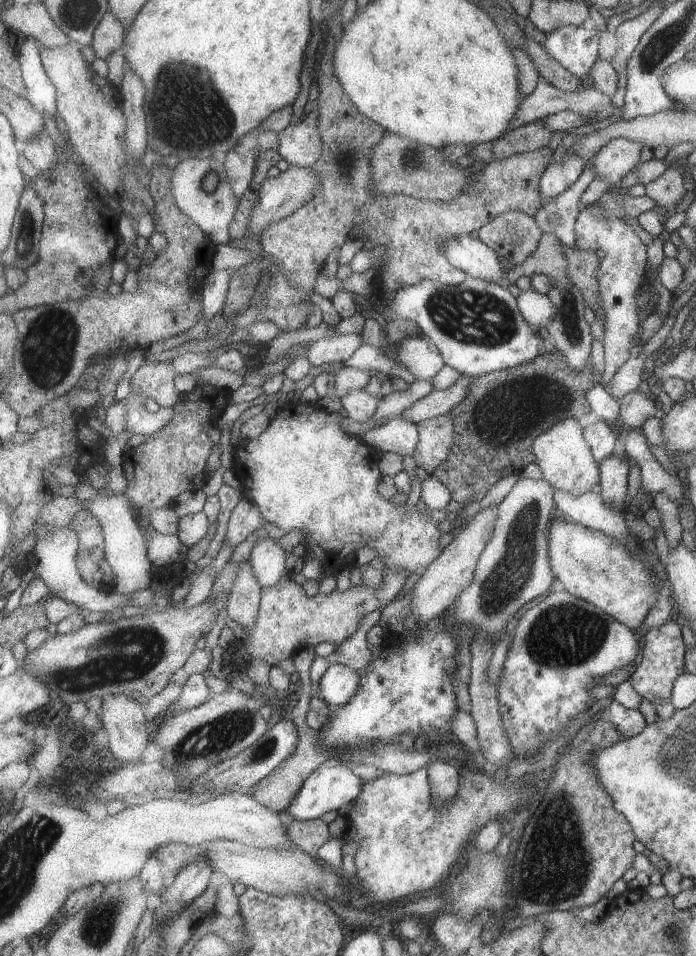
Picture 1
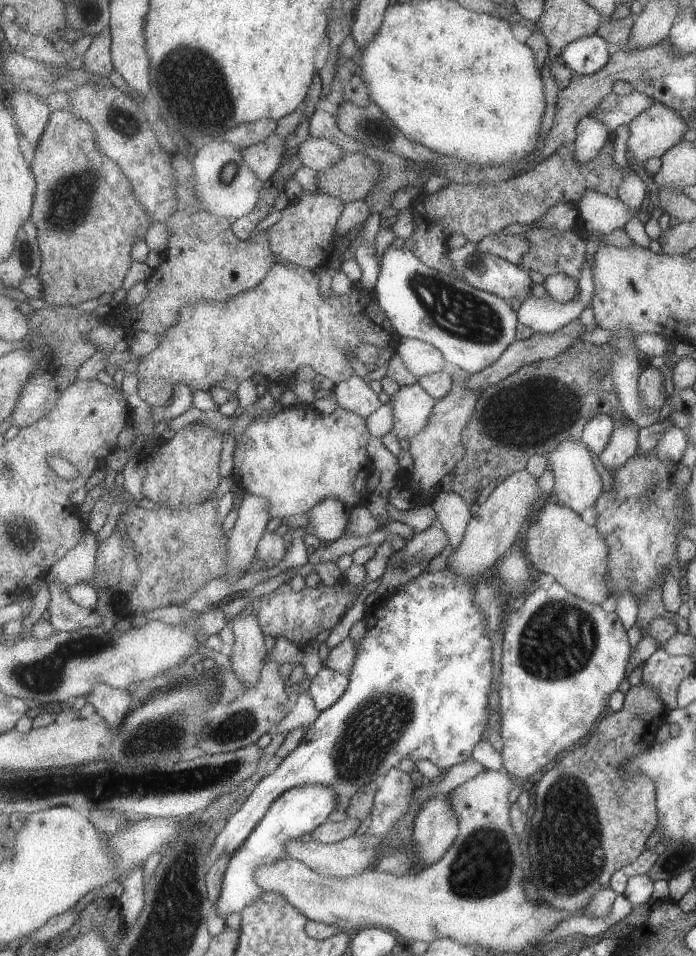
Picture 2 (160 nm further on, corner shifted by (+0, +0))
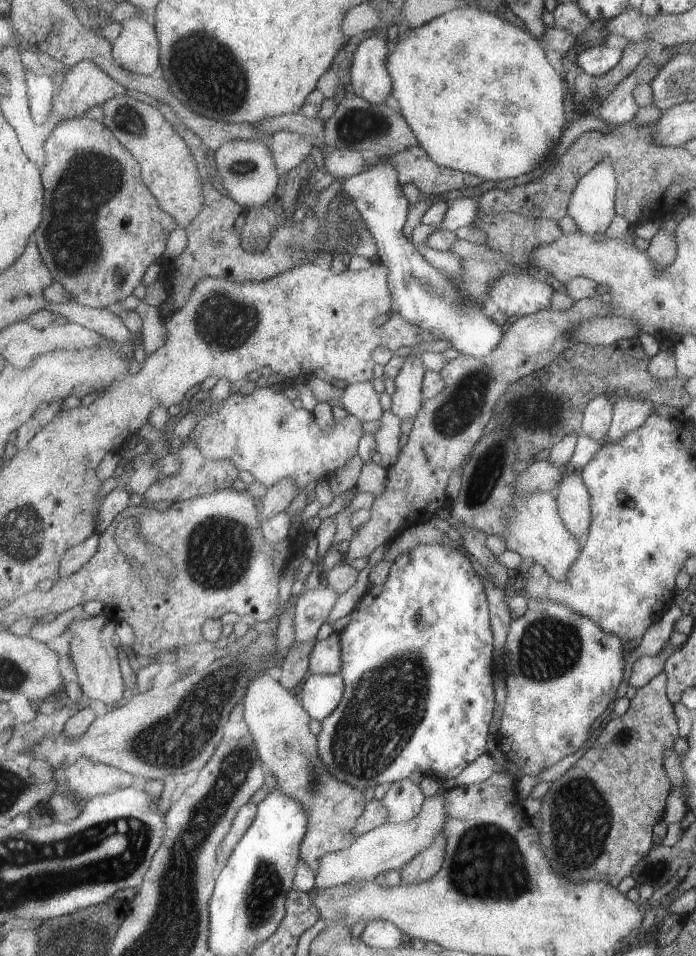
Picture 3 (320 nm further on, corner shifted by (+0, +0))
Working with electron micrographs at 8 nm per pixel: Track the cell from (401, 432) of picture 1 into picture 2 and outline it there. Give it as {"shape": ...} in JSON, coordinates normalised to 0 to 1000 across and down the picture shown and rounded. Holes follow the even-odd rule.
{"shape":[[[599,399],[592,403],[579,403],[557,416],[566,425],[568,444],[565,453],[572,460],[591,459],[614,446],[628,417],[621,415]]]}

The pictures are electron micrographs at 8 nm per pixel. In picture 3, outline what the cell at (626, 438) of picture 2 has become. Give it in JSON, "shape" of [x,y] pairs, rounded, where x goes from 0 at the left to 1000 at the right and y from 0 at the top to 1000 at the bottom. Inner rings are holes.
{"shape":[[[895,413],[879,423],[879,436],[871,463],[879,463],[895,459],[899,452],[911,451],[912,448],[928,441],[928,438],[941,430],[938,422],[918,415]]]}

